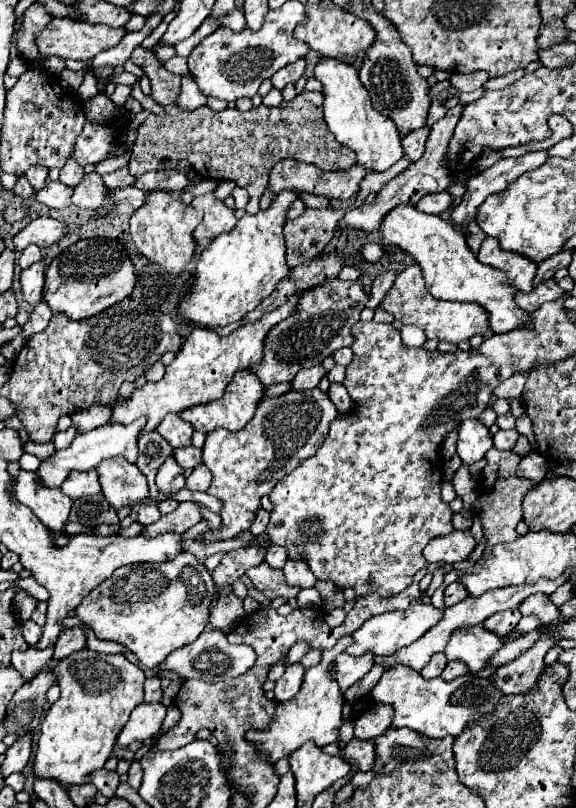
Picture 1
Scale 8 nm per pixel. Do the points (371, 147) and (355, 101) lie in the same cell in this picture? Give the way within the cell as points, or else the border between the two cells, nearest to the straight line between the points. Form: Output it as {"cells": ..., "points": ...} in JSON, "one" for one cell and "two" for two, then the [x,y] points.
{"cells":"one","points":[[372,145]]}

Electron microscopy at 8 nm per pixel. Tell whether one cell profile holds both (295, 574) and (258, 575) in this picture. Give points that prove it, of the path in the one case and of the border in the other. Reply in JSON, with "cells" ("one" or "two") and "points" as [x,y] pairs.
{"cells":"two","points":[[283,570],[285,582],[289,586],[301,588]]}

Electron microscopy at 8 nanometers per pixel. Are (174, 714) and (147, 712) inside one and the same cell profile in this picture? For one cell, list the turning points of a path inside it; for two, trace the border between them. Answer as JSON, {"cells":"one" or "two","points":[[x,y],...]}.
{"cells":"two","points":[[161,733],[162,723],[164,722],[164,719],[167,715],[167,707],[162,702]]}

